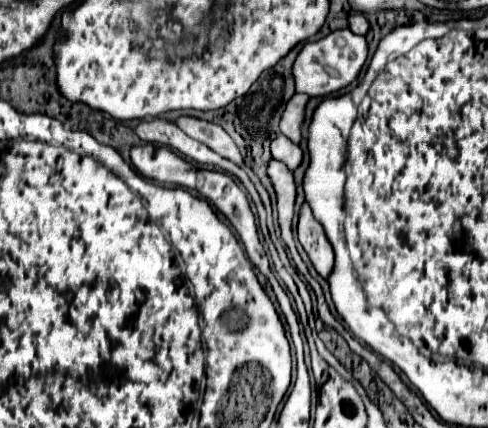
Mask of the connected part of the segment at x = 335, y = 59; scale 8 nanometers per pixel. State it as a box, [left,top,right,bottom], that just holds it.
[294,29,368,97]

